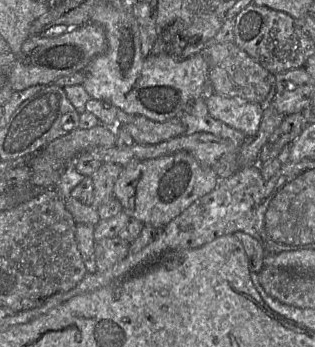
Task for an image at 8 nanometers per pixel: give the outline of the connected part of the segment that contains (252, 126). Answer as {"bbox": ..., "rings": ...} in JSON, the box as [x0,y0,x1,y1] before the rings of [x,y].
{"bbox":[206,92,264,136],"rings":[[[215,92],[206,98],[206,105],[211,117],[246,136],[253,136],[258,131],[263,117],[264,105],[225,97]]]}

